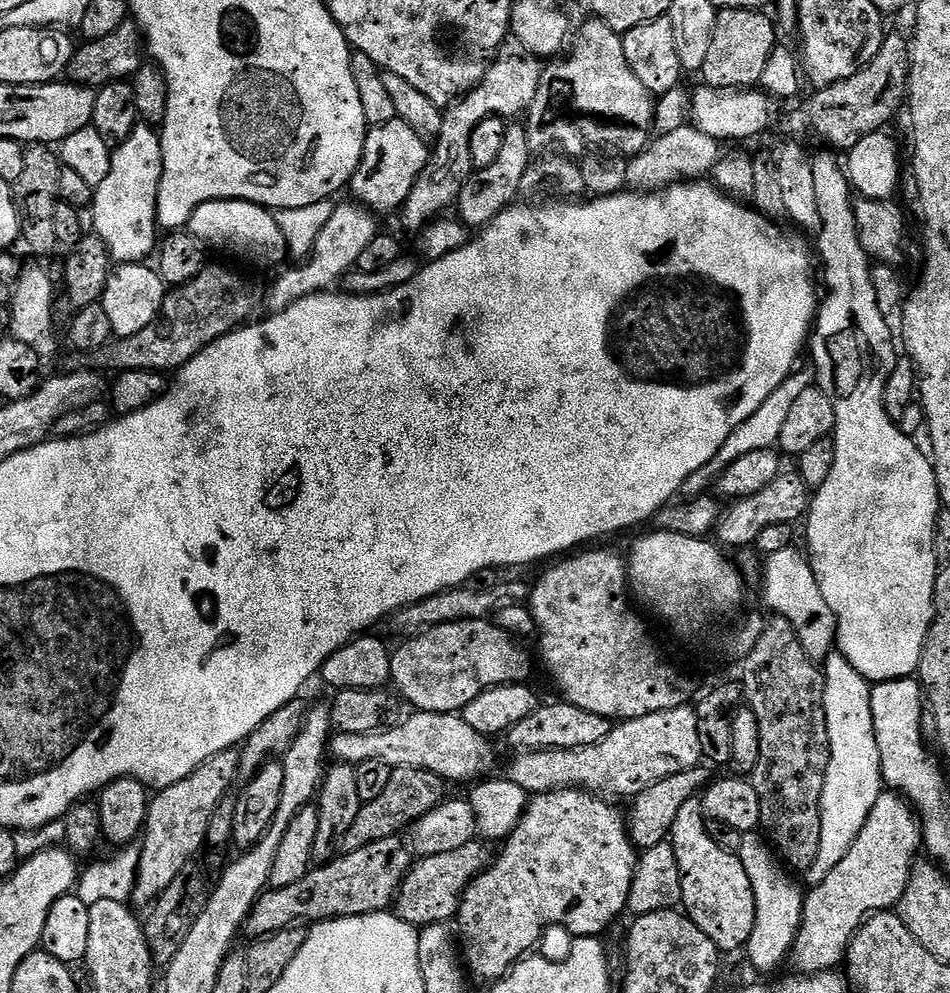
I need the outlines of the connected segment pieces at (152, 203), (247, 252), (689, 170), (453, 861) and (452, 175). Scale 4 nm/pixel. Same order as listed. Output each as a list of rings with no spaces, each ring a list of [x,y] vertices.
[[[143,122],[136,128],[120,146],[114,149],[110,162],[110,174],[106,180],[94,190],[90,212],[92,212],[92,224],[95,235],[104,239],[104,248],[113,256],[113,261],[122,264],[135,264],[147,261],[158,248],[158,225],[156,222],[156,203],[158,202],[158,190],[160,179],[164,169],[164,155],[160,145],[160,132],[155,127]]]
[[[215,200],[206,202],[194,210],[192,219],[188,222],[187,231],[192,233],[195,240],[209,249],[221,248],[224,252],[233,252],[236,256],[245,256],[256,264],[280,264],[289,259],[286,238],[282,238],[282,230],[278,230],[275,215],[261,204],[252,204],[248,200]]]
[[[685,126],[665,136],[657,135],[643,152],[627,161],[626,185],[647,193],[667,189],[681,182],[696,182],[713,171],[722,159],[721,141],[702,134],[697,128]]]
[[[477,838],[466,842],[466,846],[458,846],[458,850],[450,850],[450,854],[434,854],[421,856],[409,867],[400,891],[394,901],[395,915],[413,928],[419,930],[431,924],[447,924],[459,913],[460,904],[464,901],[464,892],[472,883],[490,867],[494,860],[491,852]]]
[[[509,38],[498,50],[490,70],[486,70],[480,83],[443,113],[441,132],[431,145],[428,164],[418,174],[413,189],[398,212],[398,218],[412,234],[419,233],[421,228],[443,217],[447,213],[444,211],[457,203],[464,184],[474,172],[470,156],[470,138],[474,128],[491,116],[523,117],[538,94],[541,71],[541,57],[530,54],[522,42]]]

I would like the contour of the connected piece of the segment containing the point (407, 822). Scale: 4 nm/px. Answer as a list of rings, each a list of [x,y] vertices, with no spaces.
[[[392,769],[386,791],[379,798],[374,798],[374,802],[361,804],[358,818],[354,818],[354,826],[350,826],[350,831],[344,839],[343,851],[362,850],[362,846],[370,846],[370,842],[382,842],[382,838],[391,836],[399,837],[415,820],[444,803],[446,799],[444,788],[446,781],[430,770]]]

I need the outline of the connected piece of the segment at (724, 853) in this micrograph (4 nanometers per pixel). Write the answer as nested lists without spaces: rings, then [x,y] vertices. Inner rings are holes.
[[[700,796],[685,802],[682,810],[678,810],[678,818],[674,818],[670,843],[682,874],[680,903],[687,916],[700,927],[702,934],[706,934],[706,938],[710,938],[721,953],[728,954],[739,948],[741,951],[747,945],[750,934],[754,934],[754,886],[739,855],[710,838],[706,826],[706,804]]]

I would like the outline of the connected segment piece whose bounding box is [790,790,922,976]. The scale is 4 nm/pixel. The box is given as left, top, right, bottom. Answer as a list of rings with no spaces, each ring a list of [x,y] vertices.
[[[881,791],[878,802],[874,802],[874,810],[870,810],[870,818],[866,818],[866,826],[862,826],[862,834],[858,834],[858,838],[854,838],[854,846],[846,850],[846,858],[842,858],[842,862],[838,862],[838,866],[834,866],[820,884],[811,885],[805,895],[800,933],[790,953],[790,964],[796,967],[793,969],[806,976],[839,969],[845,963],[850,942],[869,915],[895,909],[900,903],[912,866],[918,859],[916,851],[921,851],[921,848],[922,824],[912,805],[895,791]]]

